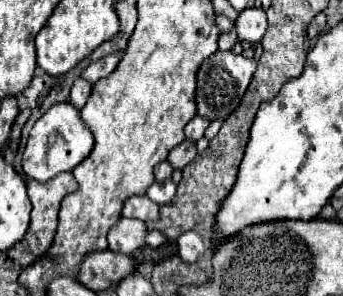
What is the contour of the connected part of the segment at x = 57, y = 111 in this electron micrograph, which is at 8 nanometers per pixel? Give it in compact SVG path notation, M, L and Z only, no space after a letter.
M59 102L51 106L31 128L31 136L23 152L23 172L31 180L49 182L57 174L73 172L73 168L91 154L93 144L93 132L81 120L79 110L71 102Z

